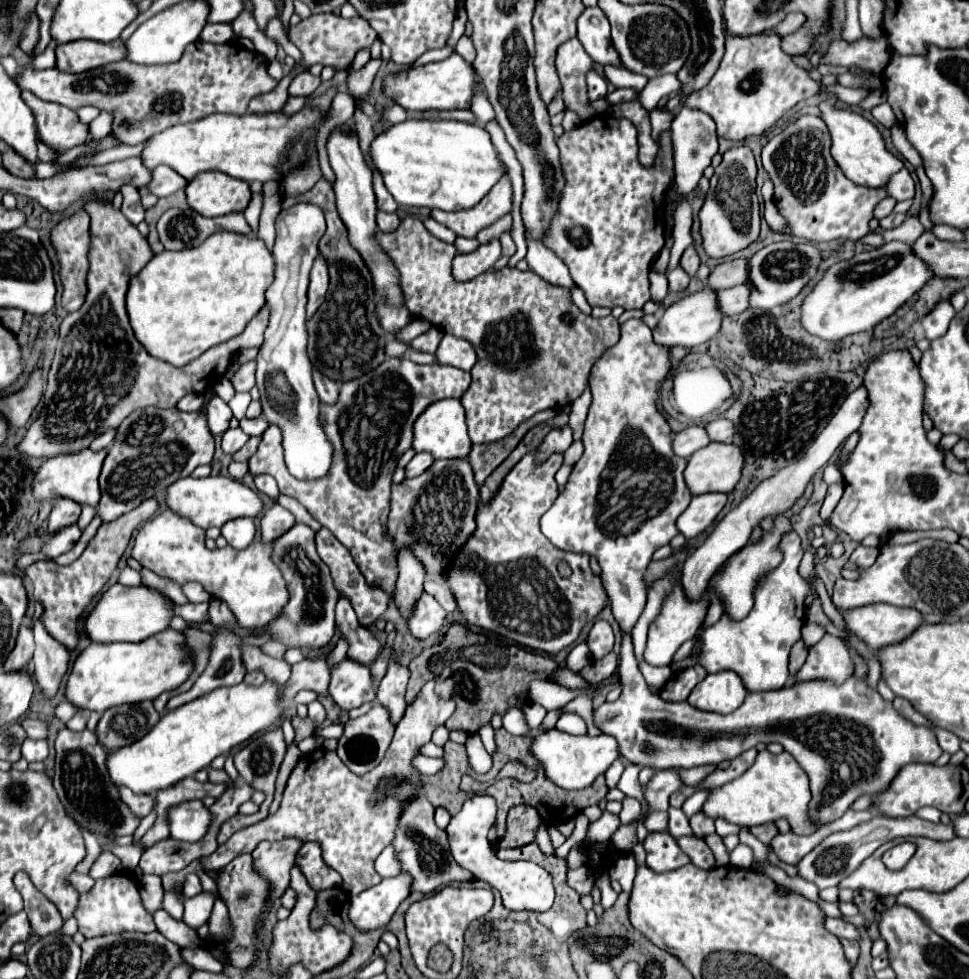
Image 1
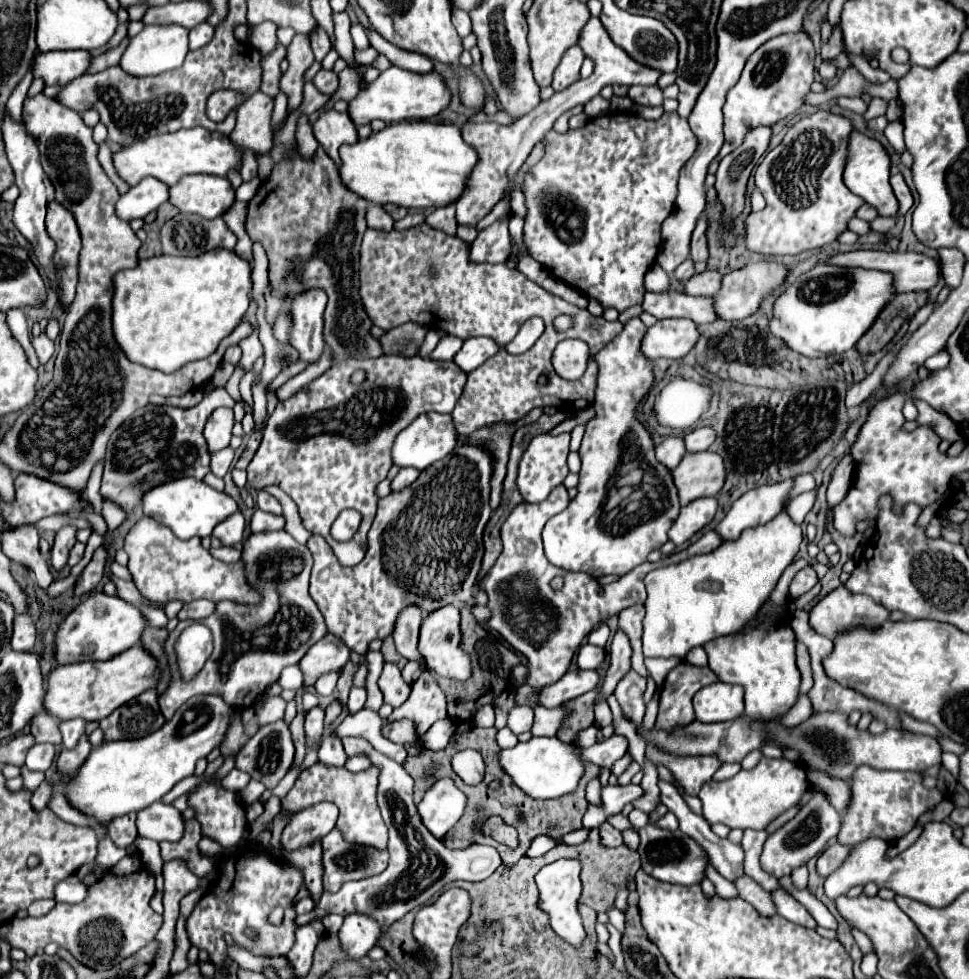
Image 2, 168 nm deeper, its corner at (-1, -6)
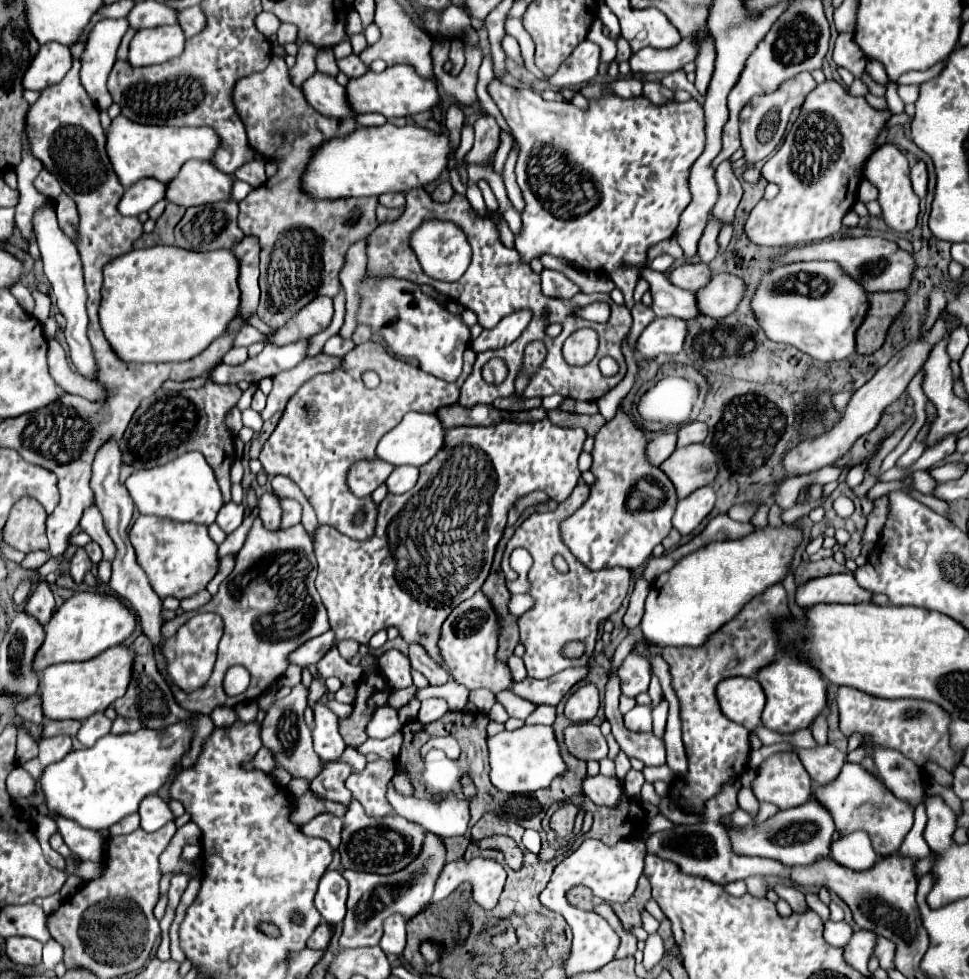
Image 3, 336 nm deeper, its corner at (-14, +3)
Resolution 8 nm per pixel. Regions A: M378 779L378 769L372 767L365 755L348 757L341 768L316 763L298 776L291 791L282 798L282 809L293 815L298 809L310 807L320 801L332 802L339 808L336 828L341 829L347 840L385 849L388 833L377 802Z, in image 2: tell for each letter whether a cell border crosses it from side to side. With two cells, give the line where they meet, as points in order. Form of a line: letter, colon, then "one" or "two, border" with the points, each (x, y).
A: two, border (344, 767), (351, 771), (360, 771), (369, 766), (371, 767)

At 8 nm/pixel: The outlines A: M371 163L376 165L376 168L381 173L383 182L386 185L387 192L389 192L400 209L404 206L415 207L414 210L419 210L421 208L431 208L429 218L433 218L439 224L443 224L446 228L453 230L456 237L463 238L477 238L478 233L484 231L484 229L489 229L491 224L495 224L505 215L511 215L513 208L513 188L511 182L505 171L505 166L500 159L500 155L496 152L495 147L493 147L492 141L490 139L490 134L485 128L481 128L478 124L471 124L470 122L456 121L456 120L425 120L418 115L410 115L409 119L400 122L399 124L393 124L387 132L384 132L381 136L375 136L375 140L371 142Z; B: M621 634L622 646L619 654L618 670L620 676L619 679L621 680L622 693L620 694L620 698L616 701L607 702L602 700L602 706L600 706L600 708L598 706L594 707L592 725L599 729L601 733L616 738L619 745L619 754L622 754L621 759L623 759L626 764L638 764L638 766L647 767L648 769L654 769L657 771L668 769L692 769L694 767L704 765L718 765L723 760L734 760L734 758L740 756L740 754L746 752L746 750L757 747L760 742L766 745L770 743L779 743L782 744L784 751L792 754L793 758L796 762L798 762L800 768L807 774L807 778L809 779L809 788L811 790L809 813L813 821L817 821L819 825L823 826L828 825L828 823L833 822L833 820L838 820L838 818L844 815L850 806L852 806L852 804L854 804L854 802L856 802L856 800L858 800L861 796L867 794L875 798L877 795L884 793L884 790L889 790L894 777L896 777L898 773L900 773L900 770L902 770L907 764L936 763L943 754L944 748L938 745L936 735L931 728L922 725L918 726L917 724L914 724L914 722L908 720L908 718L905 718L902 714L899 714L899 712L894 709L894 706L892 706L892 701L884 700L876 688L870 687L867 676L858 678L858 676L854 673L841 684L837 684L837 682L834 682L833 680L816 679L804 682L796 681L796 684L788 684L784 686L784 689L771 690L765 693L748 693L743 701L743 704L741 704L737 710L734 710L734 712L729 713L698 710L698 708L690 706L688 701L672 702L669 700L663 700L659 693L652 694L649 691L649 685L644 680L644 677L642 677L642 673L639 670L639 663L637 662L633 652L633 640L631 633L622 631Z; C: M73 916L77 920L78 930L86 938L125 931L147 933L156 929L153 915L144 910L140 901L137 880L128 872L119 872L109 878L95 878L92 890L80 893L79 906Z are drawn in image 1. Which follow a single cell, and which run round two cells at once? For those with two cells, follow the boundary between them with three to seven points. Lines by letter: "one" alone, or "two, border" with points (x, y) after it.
A: two, border (505, 173), (489, 192), (470, 208), (454, 211), (445, 211), (438, 208), (432, 209)
B: one
C: one

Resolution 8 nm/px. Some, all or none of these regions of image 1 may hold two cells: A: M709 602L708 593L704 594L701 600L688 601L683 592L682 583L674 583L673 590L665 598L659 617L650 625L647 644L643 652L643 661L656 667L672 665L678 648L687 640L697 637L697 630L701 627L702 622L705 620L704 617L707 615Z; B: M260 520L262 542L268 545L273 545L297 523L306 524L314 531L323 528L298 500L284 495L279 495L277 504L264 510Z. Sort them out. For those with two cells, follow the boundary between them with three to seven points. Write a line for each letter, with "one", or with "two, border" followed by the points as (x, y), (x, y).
A: one
B: two, border (277, 503), (291, 513), (296, 523)

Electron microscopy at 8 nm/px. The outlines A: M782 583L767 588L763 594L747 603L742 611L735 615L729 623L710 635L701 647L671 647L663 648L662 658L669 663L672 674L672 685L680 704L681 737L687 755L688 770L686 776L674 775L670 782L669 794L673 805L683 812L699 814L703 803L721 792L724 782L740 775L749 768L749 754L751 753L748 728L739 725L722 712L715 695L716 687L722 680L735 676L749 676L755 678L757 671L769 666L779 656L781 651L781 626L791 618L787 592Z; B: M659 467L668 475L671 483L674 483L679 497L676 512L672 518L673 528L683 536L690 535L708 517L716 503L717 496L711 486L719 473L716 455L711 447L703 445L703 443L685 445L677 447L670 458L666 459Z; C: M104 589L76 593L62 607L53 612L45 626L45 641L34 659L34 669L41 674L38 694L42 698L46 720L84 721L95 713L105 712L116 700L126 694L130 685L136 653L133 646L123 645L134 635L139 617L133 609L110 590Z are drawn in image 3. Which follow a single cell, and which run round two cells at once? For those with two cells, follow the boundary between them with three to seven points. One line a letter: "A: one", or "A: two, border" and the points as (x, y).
A: one
B: two, border (710, 486), (705, 485), (696, 488), (689, 495), (679, 499)
C: two, border (122, 644), (106, 648), (99, 654), (84, 661), (57, 662), (47, 666), (40, 673)

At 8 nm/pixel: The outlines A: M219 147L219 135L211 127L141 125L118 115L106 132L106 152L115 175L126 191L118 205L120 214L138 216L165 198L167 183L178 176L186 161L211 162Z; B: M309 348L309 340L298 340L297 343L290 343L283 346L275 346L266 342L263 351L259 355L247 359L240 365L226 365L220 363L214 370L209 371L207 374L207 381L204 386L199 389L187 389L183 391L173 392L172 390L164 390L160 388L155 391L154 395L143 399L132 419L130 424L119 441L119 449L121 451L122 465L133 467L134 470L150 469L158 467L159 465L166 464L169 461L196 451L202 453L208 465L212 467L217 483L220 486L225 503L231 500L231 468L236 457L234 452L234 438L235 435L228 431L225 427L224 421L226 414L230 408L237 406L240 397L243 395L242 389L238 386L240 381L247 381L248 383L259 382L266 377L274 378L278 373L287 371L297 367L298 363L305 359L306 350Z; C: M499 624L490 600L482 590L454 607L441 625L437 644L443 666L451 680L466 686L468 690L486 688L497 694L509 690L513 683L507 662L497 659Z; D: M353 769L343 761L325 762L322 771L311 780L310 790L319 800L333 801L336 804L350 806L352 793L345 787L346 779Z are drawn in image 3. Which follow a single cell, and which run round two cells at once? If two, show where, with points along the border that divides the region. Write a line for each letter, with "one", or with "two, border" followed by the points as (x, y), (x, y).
A: two, border (166, 183), (155, 177), (143, 177), (126, 188)
B: two, border (207, 378), (217, 383), (237, 384)
C: one
D: one

